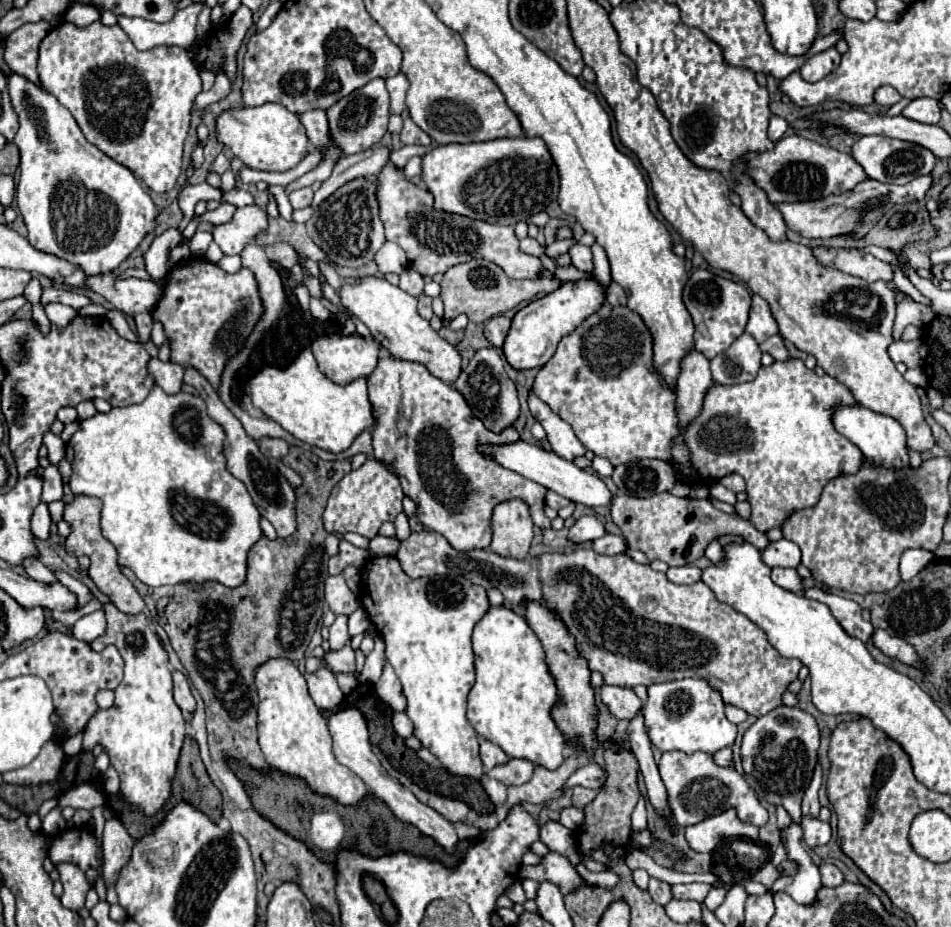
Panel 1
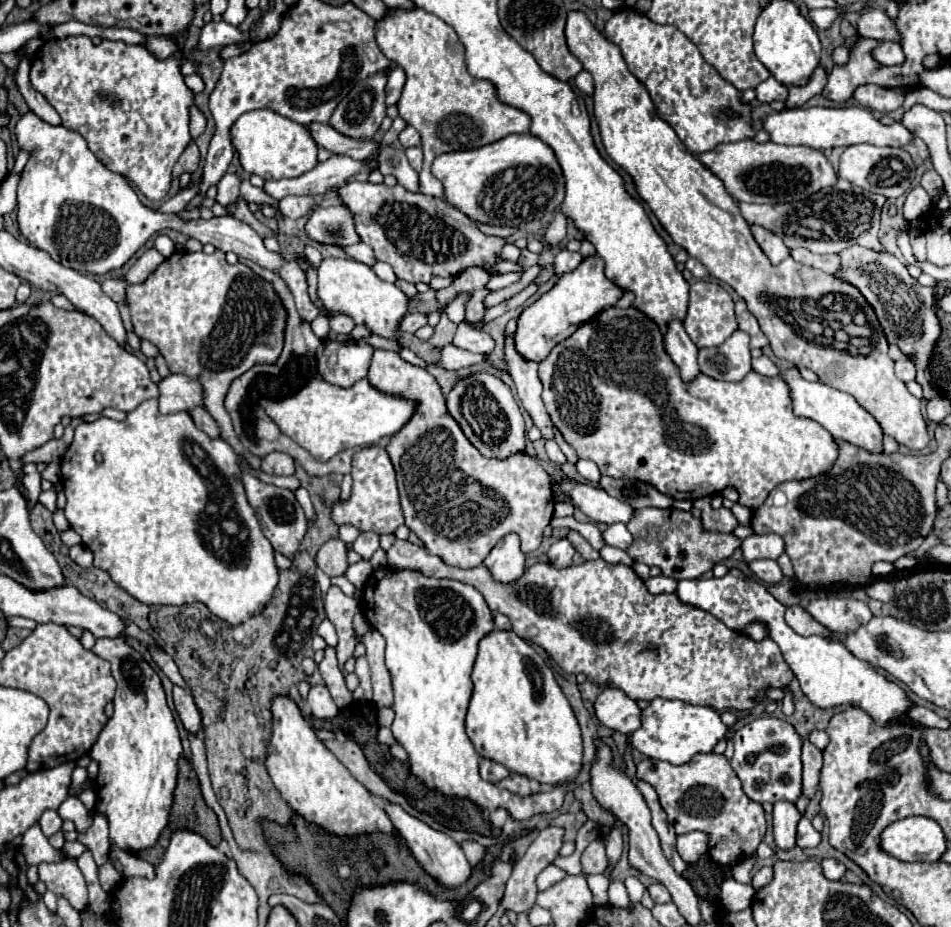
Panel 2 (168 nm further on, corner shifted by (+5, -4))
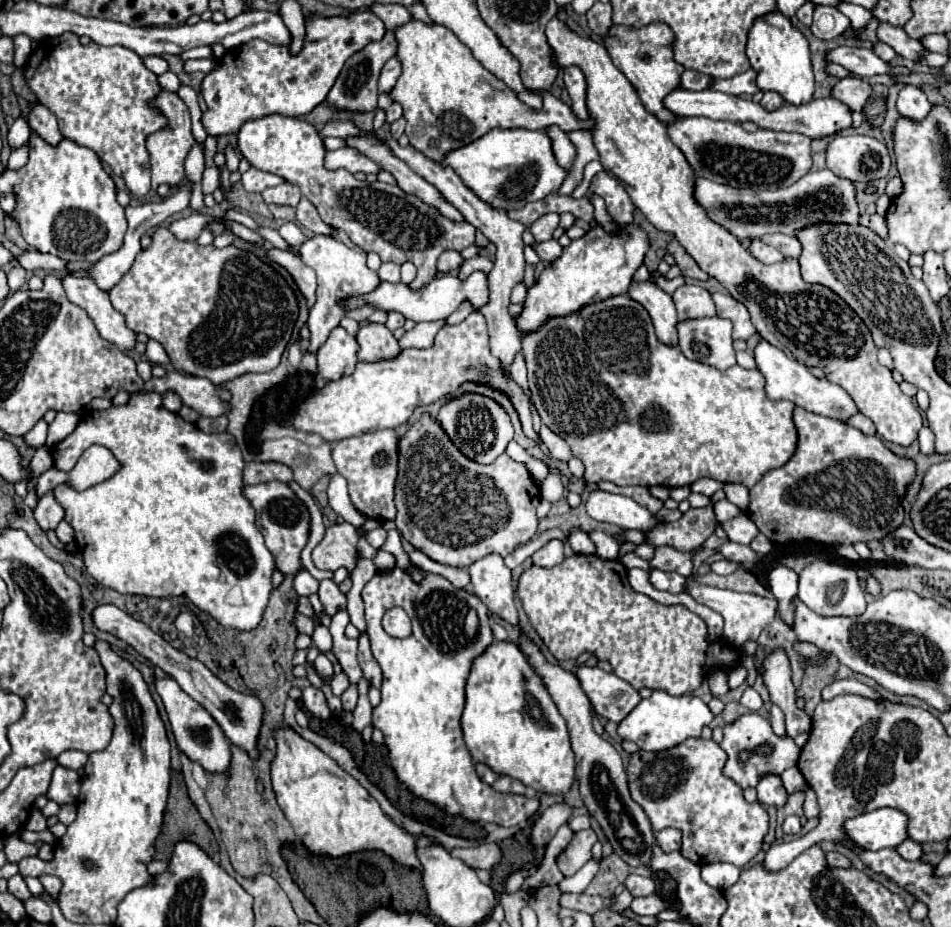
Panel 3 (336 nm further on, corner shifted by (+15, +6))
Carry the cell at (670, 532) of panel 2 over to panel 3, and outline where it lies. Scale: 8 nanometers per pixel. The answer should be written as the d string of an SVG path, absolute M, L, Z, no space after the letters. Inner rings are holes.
M657 547L655 557L651 559L651 567L661 569L661 571L677 571L679 575L689 577L693 571L691 553L681 553L669 547Z

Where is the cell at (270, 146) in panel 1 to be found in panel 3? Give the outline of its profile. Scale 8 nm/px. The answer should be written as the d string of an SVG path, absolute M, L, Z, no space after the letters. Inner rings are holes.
M275 113L275 115L247 121L239 131L237 145L239 145L241 155L253 167L257 167L261 171L275 173L275 175L283 177L285 181L299 185L303 197L307 197L315 205L323 223L327 223L329 227L333 227L335 231L341 229L353 243L357 243L365 251L375 251L381 257L381 261L393 261L397 265L411 261L417 267L417 277L413 281L413 289L417 289L417 285L425 285L425 281L431 281L437 275L435 263L443 251L447 251L447 249L463 251L465 247L475 243L475 227L473 225L469 225L467 221L455 223L455 221L449 221L447 217L441 217L441 213L437 213L437 209L425 205L419 197L401 191L397 185L387 185L387 183L379 183L379 181L375 181L375 183L359 181L347 169L337 169L337 171L325 169L323 139L321 139L319 131L303 119Z

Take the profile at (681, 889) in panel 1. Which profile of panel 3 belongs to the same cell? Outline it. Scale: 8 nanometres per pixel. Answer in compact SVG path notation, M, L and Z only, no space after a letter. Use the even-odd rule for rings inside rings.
M629 875L625 879L625 887L631 891L633 897L641 895L653 895L657 891L657 883L649 877L639 877L639 875Z

